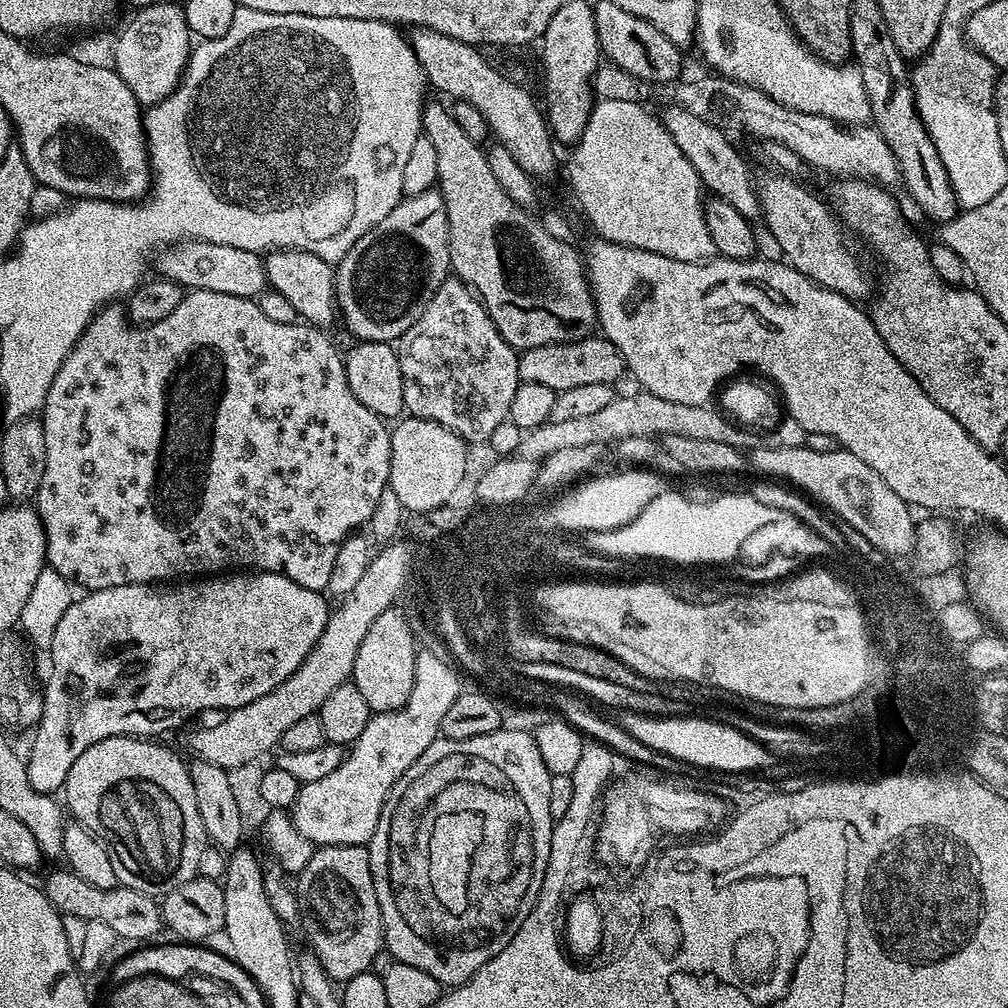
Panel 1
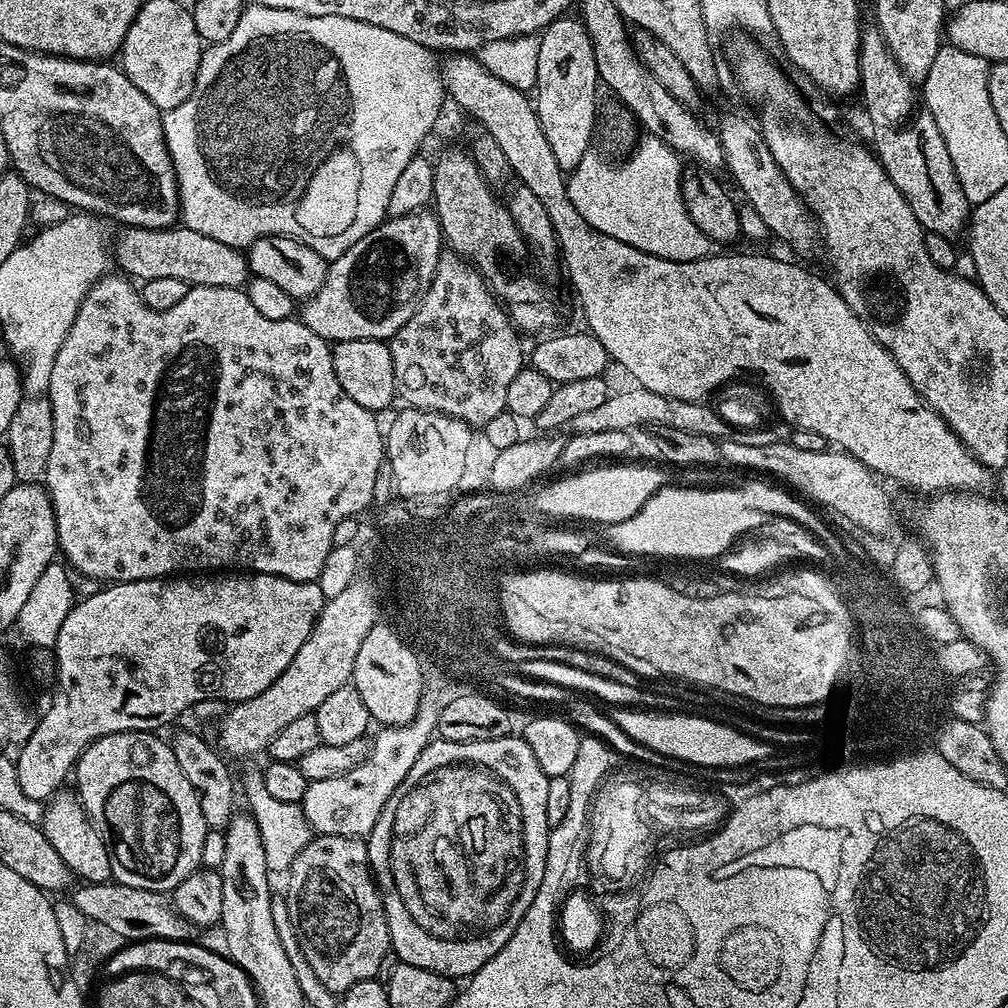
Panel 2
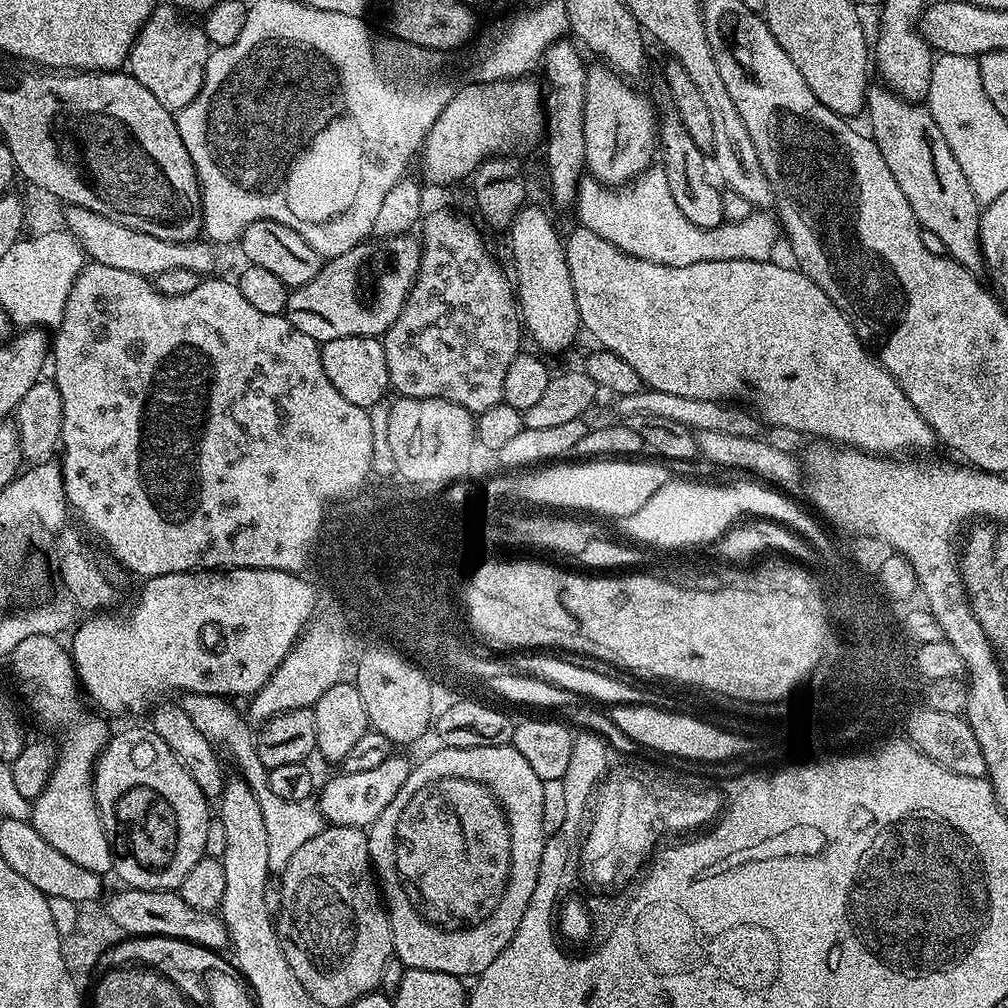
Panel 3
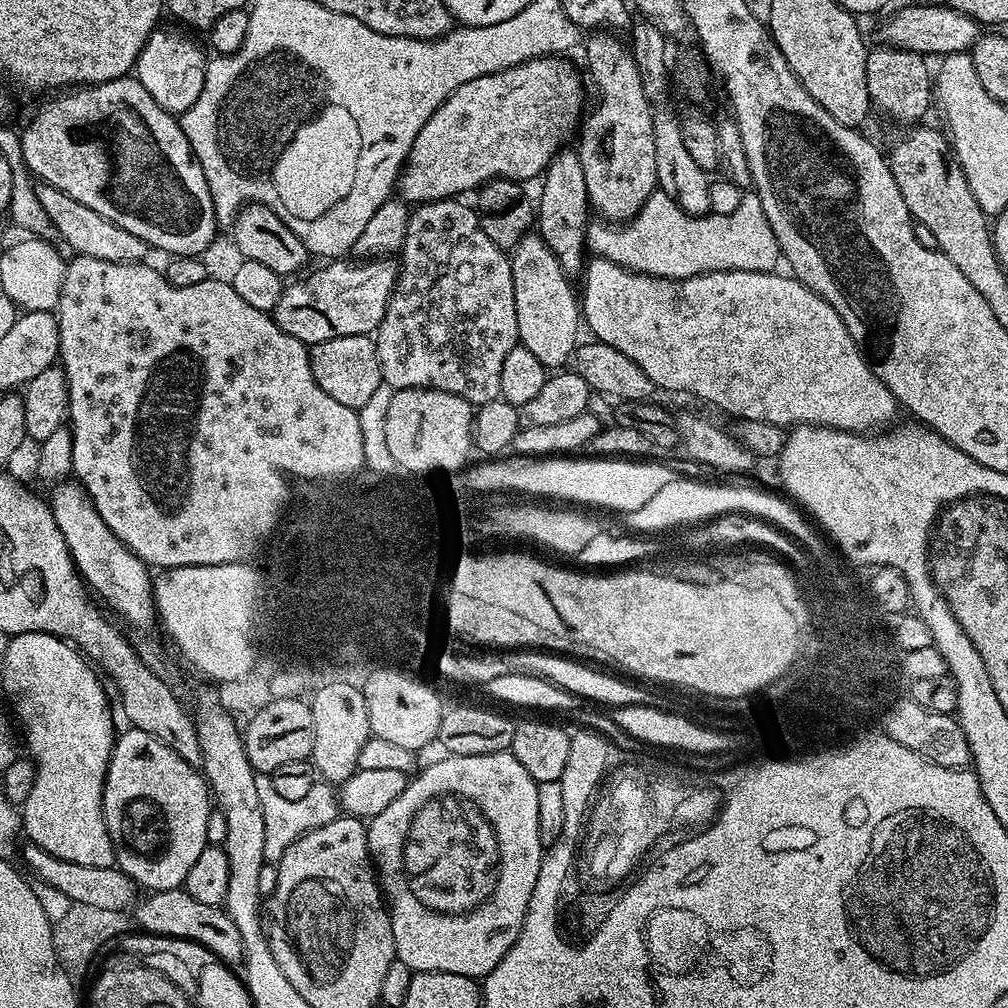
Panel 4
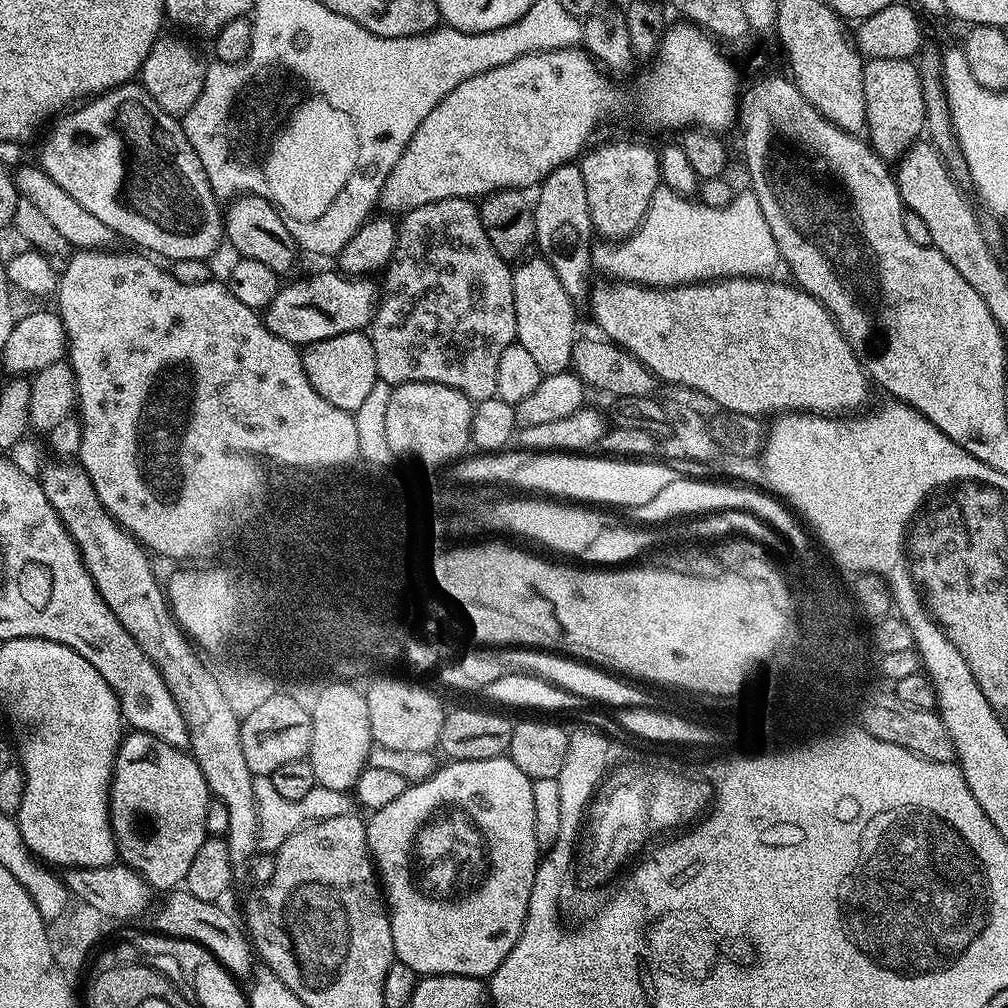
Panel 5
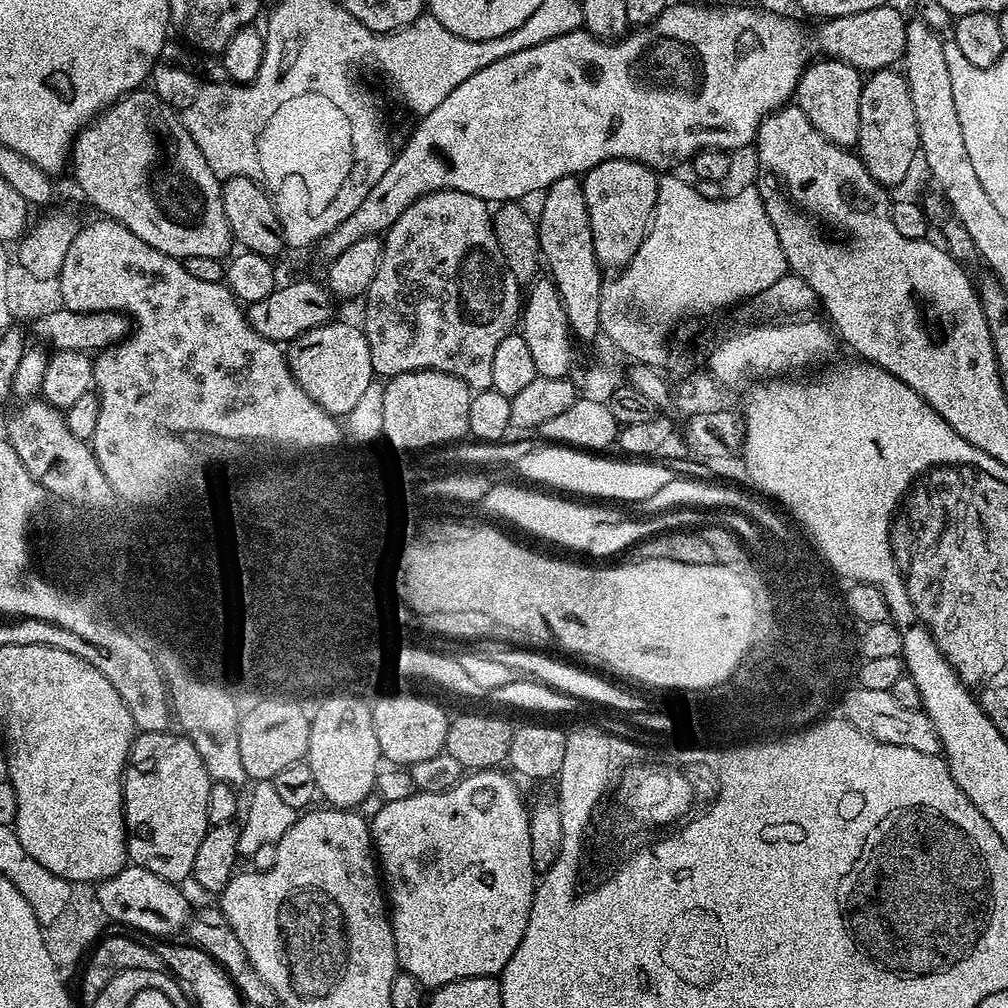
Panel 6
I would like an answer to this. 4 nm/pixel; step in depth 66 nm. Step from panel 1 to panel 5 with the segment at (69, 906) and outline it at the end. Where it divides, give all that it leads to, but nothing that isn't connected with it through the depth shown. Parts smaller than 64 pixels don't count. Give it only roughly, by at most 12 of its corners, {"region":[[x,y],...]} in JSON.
{"region":[[172,890],[157,933],[198,942],[248,982],[254,949],[219,903]]}

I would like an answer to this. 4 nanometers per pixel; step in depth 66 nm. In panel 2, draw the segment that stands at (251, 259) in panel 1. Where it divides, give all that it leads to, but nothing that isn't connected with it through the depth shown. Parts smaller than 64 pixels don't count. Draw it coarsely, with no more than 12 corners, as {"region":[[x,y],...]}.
{"region":[[125,227],[119,271],[136,282],[244,288],[247,255],[198,230]]}

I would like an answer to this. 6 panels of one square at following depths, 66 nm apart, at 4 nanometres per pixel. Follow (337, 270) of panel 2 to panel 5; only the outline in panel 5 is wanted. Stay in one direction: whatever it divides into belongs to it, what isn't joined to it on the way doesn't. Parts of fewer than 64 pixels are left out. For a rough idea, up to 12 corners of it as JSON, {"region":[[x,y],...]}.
{"region":[[333,270],[285,283],[263,309],[297,346],[371,325],[377,285]]}

